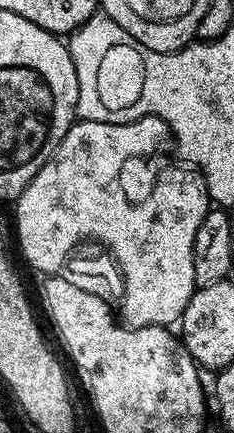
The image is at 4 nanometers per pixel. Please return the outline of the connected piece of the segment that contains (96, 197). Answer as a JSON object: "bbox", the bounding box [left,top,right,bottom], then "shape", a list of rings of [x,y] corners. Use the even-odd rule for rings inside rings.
{"bbox":[16,116,211,328],"shape":[[[157,116],[140,117],[126,125],[115,123],[95,123],[78,120],[67,131],[67,135],[57,144],[57,151],[45,166],[31,179],[31,183],[16,198],[17,205],[17,241],[21,244],[21,253],[25,261],[41,275],[53,275],[64,270],[66,261],[73,256],[74,250],[82,243],[108,242],[120,258],[128,280],[129,301],[125,306],[122,322],[130,328],[139,326],[172,326],[180,322],[181,312],[187,307],[193,290],[197,285],[193,266],[193,244],[195,231],[209,213],[211,198],[205,186],[205,178],[196,168],[187,167],[182,173],[169,173],[157,193],[141,205],[141,209],[129,209],[121,196],[109,185],[109,180],[117,173],[121,157],[131,152],[134,143],[147,143],[167,129],[166,123]]]}

